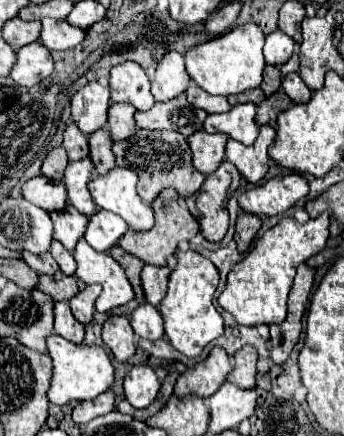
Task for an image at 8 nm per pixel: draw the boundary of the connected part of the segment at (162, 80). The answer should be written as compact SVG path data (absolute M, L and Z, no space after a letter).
M168 52L158 68L156 76L152 78L152 94L158 102L168 102L170 98L176 98L178 94L184 94L188 90L190 76L184 66L184 56L178 52Z

